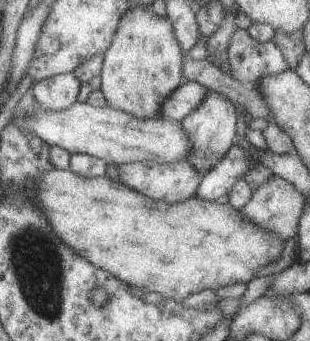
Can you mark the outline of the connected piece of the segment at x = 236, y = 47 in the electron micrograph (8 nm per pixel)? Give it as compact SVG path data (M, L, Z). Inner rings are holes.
M237 28L230 37L228 61L232 75L257 90L258 81L264 75L278 75L292 69L274 40L256 41L250 37L248 30L241 28Z

